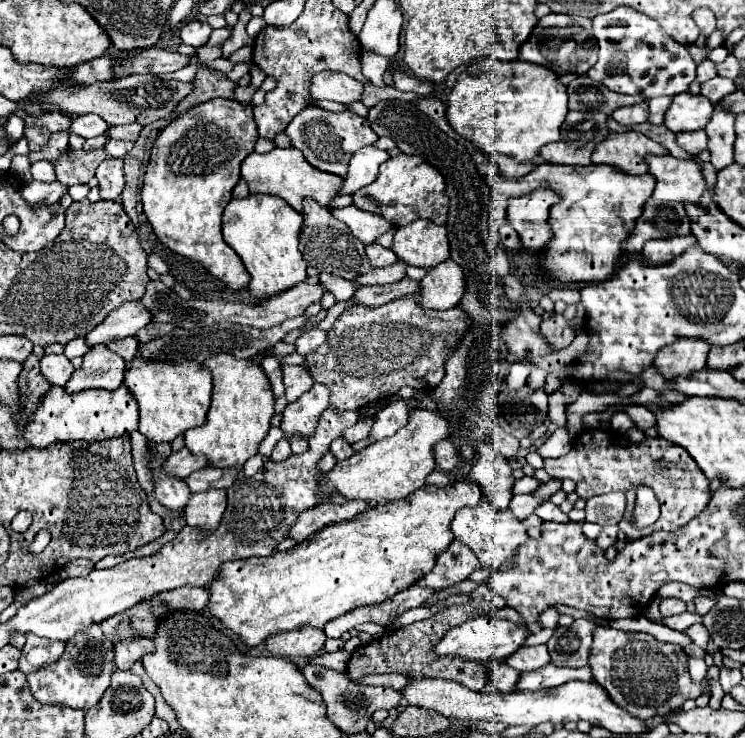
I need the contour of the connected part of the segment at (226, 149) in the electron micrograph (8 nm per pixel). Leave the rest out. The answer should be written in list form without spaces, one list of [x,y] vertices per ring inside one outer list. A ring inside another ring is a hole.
[[[216,98],[214,102],[202,102],[202,106],[194,106],[186,114],[180,114],[158,134],[140,188],[144,214],[148,216],[148,222],[152,224],[158,240],[172,252],[200,262],[216,278],[224,280],[234,290],[246,288],[250,276],[240,256],[224,242],[220,222],[222,222],[222,210],[228,204],[232,188],[240,178],[240,164],[254,150],[256,140],[258,140],[258,130],[254,128],[254,116],[250,106],[242,106],[236,100],[222,100],[222,98]]]

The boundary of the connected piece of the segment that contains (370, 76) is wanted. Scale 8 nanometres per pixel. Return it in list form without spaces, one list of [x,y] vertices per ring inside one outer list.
[[[368,51],[361,53],[360,62],[362,73],[374,86],[385,86],[383,74],[388,68],[388,58],[378,55],[373,51]]]

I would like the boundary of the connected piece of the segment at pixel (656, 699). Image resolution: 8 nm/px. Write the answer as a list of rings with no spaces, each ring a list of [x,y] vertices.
[[[608,626],[596,628],[588,664],[594,672],[594,680],[610,694],[612,702],[640,720],[648,720],[656,714],[668,714],[670,710],[680,708],[684,700],[698,698],[708,692],[706,680],[702,684],[690,680],[686,656],[680,646],[660,642],[642,632],[624,632]]]

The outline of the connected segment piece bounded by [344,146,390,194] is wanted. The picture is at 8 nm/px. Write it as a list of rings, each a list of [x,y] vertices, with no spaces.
[[[366,146],[358,150],[348,166],[348,176],[344,178],[344,192],[354,194],[366,184],[372,184],[378,176],[378,166],[386,162],[390,156],[384,150],[378,150],[374,146]]]

